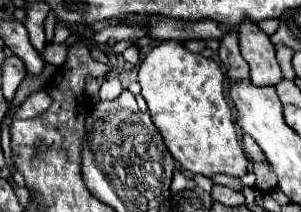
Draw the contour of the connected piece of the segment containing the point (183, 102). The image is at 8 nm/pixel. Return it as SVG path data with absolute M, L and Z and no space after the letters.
M168 40L154 46L138 70L138 82L142 86L142 96L148 104L148 112L152 116L154 126L164 138L166 148L172 158L180 164L182 170L190 174L202 174L212 178L214 174L228 174L234 178L242 178L248 172L248 158L242 150L236 128L232 122L232 110L224 98L224 72L214 60L208 60L200 54L188 52L180 42Z

